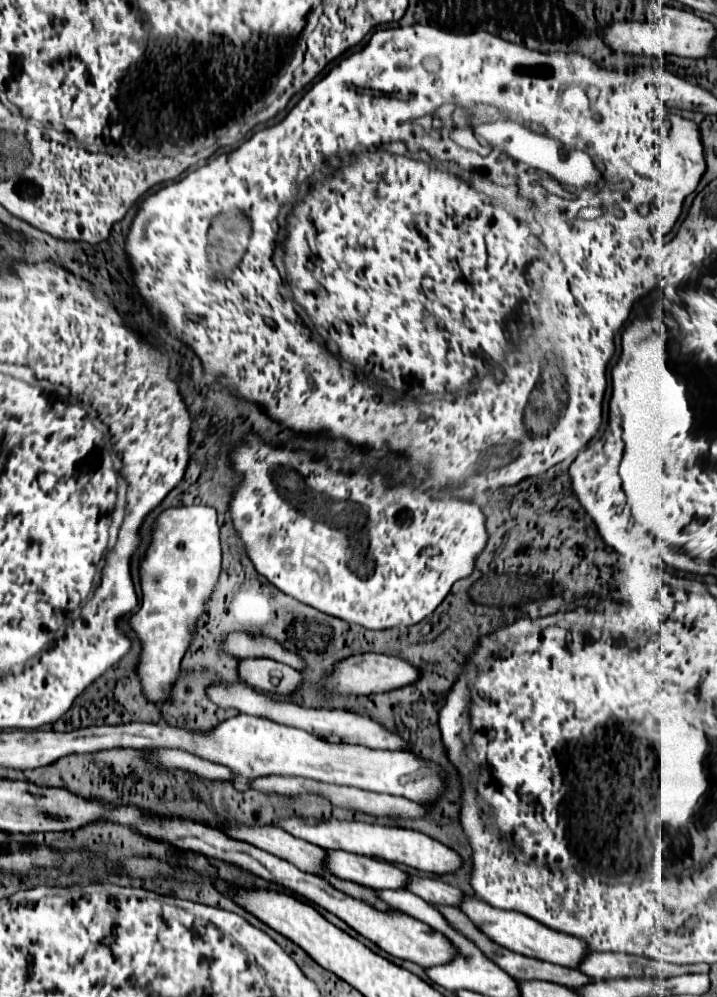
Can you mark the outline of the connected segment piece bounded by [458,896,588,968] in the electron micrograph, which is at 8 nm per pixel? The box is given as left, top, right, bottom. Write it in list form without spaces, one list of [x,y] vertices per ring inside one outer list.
[[[466,896],[458,908],[472,920],[472,924],[482,934],[488,934],[488,938],[492,938],[492,942],[496,942],[516,954],[522,954],[522,956],[530,956],[536,960],[572,968],[572,962],[576,962],[576,958],[580,958],[580,954],[584,954],[584,950],[588,950],[584,946],[584,942],[580,942],[578,938],[568,938],[568,934],[556,934],[556,930],[548,930],[546,926],[540,926],[540,922],[536,922],[520,912],[508,912],[508,910],[488,906],[486,902],[480,902],[476,896]]]

